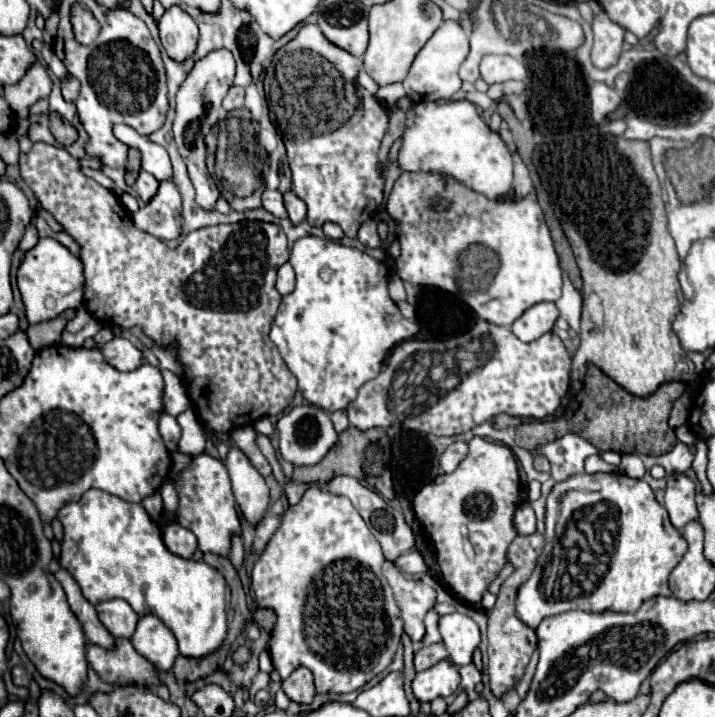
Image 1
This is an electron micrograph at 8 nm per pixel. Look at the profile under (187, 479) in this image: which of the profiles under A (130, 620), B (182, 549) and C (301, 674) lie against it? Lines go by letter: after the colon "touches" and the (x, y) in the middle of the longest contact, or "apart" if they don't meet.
A: apart
B: touches (190, 531)
C: apart

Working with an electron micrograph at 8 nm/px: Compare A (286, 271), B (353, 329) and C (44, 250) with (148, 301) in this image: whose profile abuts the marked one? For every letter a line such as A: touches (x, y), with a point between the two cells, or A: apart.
A: touches (276, 276)
B: touches (278, 349)
C: touches (83, 278)

